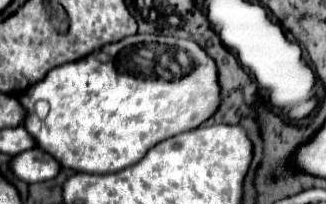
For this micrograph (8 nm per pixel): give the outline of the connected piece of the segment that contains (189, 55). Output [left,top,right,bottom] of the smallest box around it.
[20,34,220,174]

